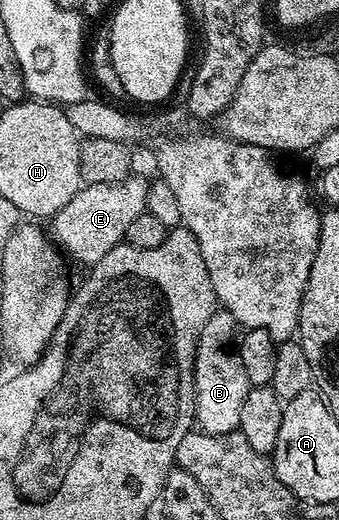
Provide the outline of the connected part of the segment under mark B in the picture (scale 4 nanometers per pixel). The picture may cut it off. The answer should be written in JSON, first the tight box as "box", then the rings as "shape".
{"box":[193,311,251,436],"shape":[[[214,311],[207,326],[203,326],[203,334],[199,338],[197,353],[193,359],[195,424],[200,431],[212,436],[238,431],[243,398],[247,398],[251,387],[247,374],[243,374],[243,362],[237,357],[233,345],[233,328],[235,329],[235,321],[229,312]]]}

